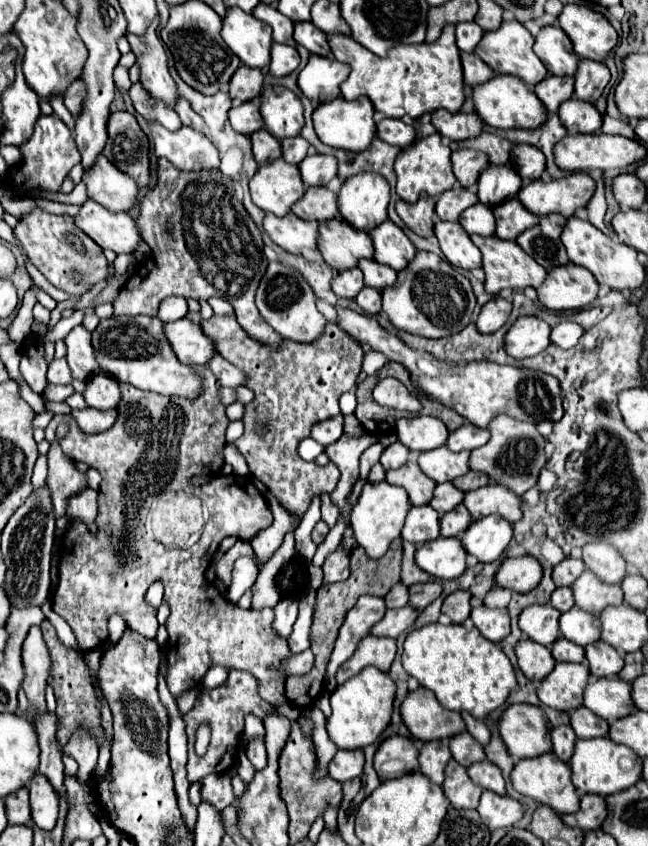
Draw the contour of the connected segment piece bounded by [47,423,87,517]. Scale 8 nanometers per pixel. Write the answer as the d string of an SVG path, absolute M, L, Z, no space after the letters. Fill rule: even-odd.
M63 423L57 429L57 439L51 443L51 449L47 453L49 457L49 475L47 481L53 487L53 505L55 505L55 515L63 517L65 509L67 509L67 501L69 497L81 493L87 489L87 475L79 473L79 469L75 467L75 461L69 459L63 451L59 441L67 435L69 425Z

